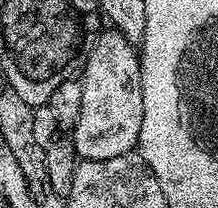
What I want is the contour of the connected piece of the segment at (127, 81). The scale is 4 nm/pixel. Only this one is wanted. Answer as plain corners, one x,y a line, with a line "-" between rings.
102,29
85,59
84,74
85,78
80,79
83,108
79,112
77,127
71,132
78,159
94,162
130,153
137,146
143,124
143,88
138,51
118,30

